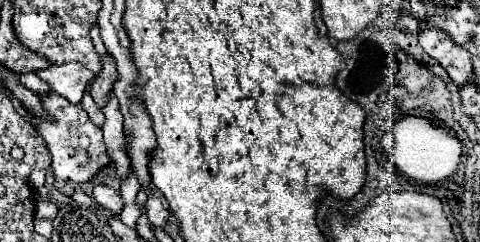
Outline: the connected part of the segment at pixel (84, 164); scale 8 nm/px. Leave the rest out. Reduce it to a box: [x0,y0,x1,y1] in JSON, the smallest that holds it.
[30,92,112,184]

